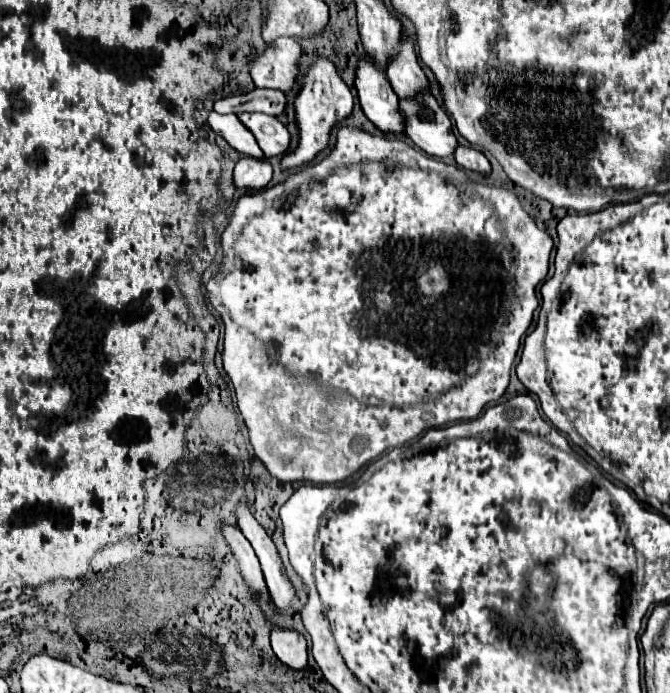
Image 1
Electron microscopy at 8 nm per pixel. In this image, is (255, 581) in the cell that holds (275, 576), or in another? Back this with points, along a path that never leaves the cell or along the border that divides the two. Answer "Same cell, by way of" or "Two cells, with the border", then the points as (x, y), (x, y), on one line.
Two cells, with the border (237, 526), (250, 541), (260, 561), (269, 590), (269, 598)

